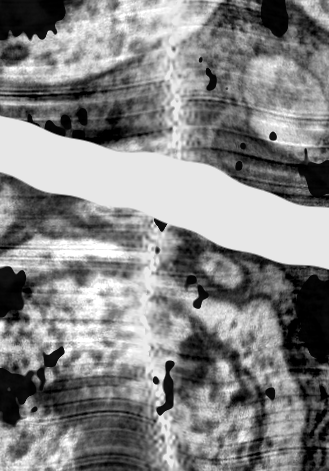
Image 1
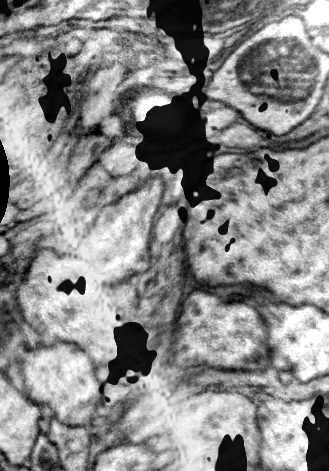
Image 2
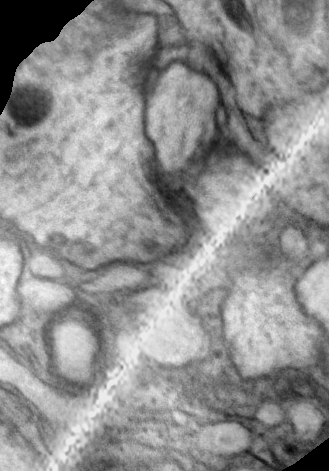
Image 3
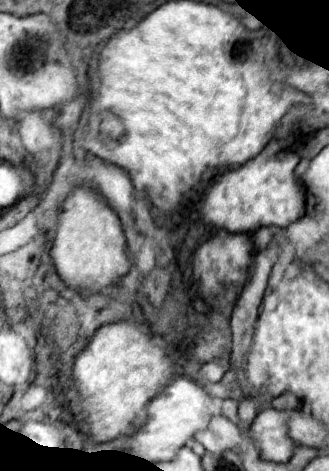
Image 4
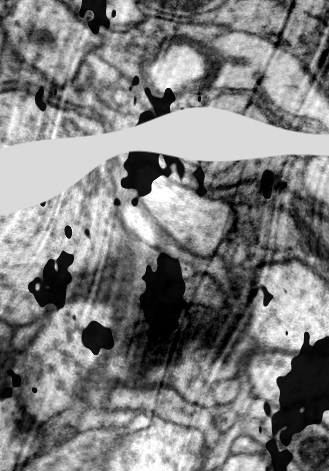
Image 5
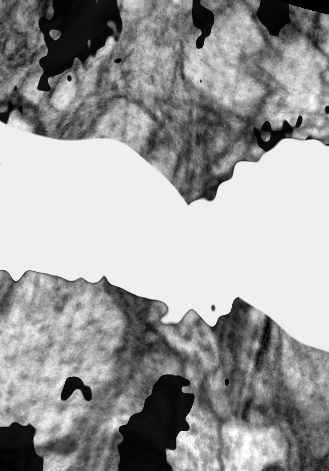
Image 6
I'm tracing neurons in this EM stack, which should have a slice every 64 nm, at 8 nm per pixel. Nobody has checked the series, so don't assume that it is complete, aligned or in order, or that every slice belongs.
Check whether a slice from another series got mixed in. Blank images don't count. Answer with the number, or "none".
1

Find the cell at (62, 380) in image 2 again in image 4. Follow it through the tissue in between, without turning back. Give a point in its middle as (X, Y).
(180, 409)

